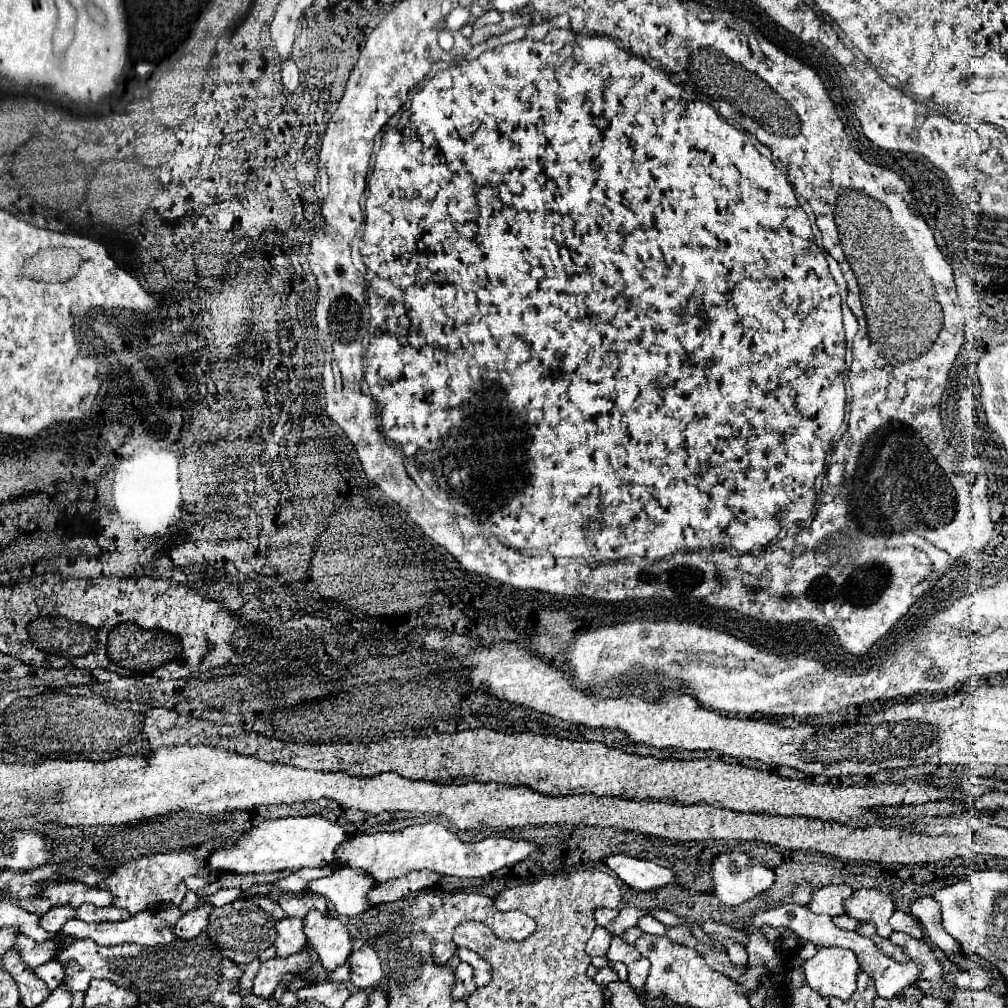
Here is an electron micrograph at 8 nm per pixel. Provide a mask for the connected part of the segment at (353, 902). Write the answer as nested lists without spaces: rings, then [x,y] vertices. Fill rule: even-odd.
[[[342,866],[332,876],[312,880],[308,884],[308,890],[330,900],[330,904],[338,914],[358,916],[374,908],[374,904],[366,900],[374,884],[376,880],[372,880],[372,876],[366,876],[366,872],[358,872],[350,866]]]

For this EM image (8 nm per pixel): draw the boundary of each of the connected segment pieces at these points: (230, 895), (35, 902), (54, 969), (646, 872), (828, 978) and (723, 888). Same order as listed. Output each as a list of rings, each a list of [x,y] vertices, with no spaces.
[[[220,890],[220,892],[210,896],[210,902],[216,906],[224,906],[224,904],[234,902],[238,898],[242,898],[242,890]]]
[[[38,896],[26,898],[26,900],[14,900],[14,904],[22,906],[26,912],[32,912],[38,916],[44,916],[50,910],[50,904],[46,904],[46,900],[38,900]]]
[[[54,960],[54,962],[48,962],[44,966],[40,966],[36,970],[38,976],[42,976],[42,980],[48,984],[48,990],[56,990],[60,984],[62,984],[62,976],[64,976],[64,968]]]
[[[610,854],[606,856],[604,864],[630,888],[634,890],[652,890],[652,888],[660,888],[660,886],[668,886],[668,884],[678,884],[676,876],[668,870],[662,868],[654,862],[648,860],[636,860],[624,854]]]
[[[822,948],[814,958],[806,960],[806,962],[794,960],[792,964],[802,966],[808,986],[814,988],[822,996],[830,996],[830,998],[836,996],[840,1000],[850,1000],[850,996],[856,990],[856,978],[858,978],[860,966],[858,966],[858,960],[856,960],[854,952],[850,952],[848,948]]]
[[[722,852],[712,862],[714,894],[726,906],[738,906],[774,884],[774,872],[746,852]]]

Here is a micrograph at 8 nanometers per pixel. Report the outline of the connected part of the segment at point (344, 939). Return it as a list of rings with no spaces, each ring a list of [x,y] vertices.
[[[314,910],[304,920],[304,934],[328,972],[346,964],[352,952],[352,936],[344,922]]]

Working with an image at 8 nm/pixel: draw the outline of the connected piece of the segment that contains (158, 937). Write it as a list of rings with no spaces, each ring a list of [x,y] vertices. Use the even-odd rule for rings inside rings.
[[[138,912],[122,922],[82,922],[68,920],[62,928],[64,934],[74,938],[90,938],[100,946],[116,946],[124,942],[142,944],[144,947],[162,946],[176,940],[172,928],[154,912]]]

